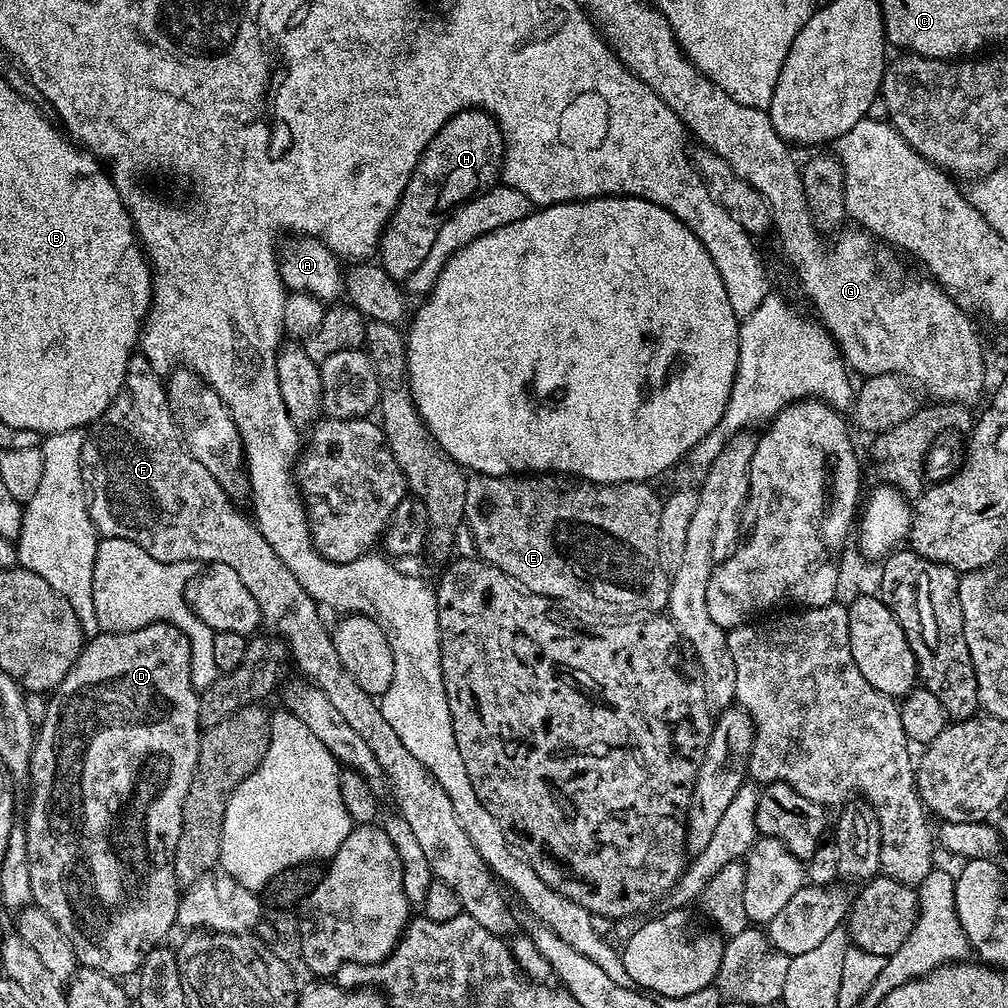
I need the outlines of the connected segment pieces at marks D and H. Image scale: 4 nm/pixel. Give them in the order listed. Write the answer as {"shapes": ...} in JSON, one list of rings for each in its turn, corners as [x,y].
{"shapes":[[[[147,624],[136,630],[129,632],[105,632],[101,631],[99,636],[91,637],[85,643],[84,649],[78,654],[78,658],[74,662],[74,666],[66,674],[66,678],[56,687],[56,691],[47,697],[48,705],[46,706],[46,718],[38,726],[32,742],[32,757],[30,758],[30,770],[28,771],[28,780],[32,784],[32,797],[28,800],[28,821],[22,824],[24,833],[26,834],[26,850],[30,854],[30,890],[32,891],[32,899],[35,907],[41,908],[46,914],[50,914],[50,918],[54,918],[54,922],[62,930],[62,934],[66,934],[66,938],[70,942],[70,946],[74,950],[77,961],[83,967],[93,968],[107,976],[117,978],[125,978],[131,974],[139,973],[142,962],[146,958],[146,954],[150,954],[152,948],[159,948],[165,943],[164,935],[171,928],[177,927],[177,916],[179,914],[179,902],[182,895],[181,885],[176,882],[174,874],[174,850],[178,838],[182,834],[182,806],[186,802],[186,794],[190,790],[190,782],[196,773],[196,763],[198,762],[198,754],[200,753],[200,737],[202,729],[200,726],[200,715],[198,714],[198,706],[200,705],[200,692],[194,686],[192,675],[190,674],[190,642],[186,638],[186,634],[182,634],[182,630],[178,630],[172,624]]],[[[465,108],[463,112],[454,114],[450,122],[446,122],[446,126],[438,130],[438,134],[434,134],[434,138],[421,154],[418,166],[412,171],[410,182],[388,220],[388,227],[380,235],[378,263],[386,270],[390,279],[407,281],[408,276],[414,274],[418,266],[422,266],[426,254],[430,254],[430,246],[434,246],[434,238],[438,238],[438,230],[453,209],[483,192],[485,188],[493,187],[501,179],[503,162],[504,136],[500,133],[500,125],[489,112],[482,112],[479,108]]]]}

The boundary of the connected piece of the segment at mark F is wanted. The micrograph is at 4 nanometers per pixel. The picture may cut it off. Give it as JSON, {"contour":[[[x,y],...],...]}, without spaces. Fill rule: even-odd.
{"contour":[[[134,354],[128,359],[124,387],[116,395],[114,402],[110,402],[108,409],[83,433],[80,442],[80,479],[86,489],[88,513],[101,537],[126,538],[126,542],[142,546],[142,550],[146,550],[150,558],[158,558],[158,562],[194,560],[205,565],[225,564],[236,571],[238,578],[242,578],[242,586],[246,586],[254,602],[258,602],[263,627],[288,645],[291,659],[300,667],[299,675],[308,683],[318,686],[322,694],[330,698],[342,718],[346,718],[348,725],[362,737],[366,746],[370,746],[374,758],[378,758],[378,766],[382,766],[387,787],[390,792],[392,788],[392,796],[400,807],[397,808],[398,814],[406,818],[406,822],[410,822],[410,830],[422,845],[433,877],[446,882],[446,886],[450,886],[450,890],[458,894],[463,915],[474,918],[478,926],[486,926],[486,930],[496,936],[508,938],[516,928],[516,916],[508,905],[509,897],[484,864],[482,854],[478,854],[478,850],[474,848],[474,842],[470,842],[470,834],[462,830],[462,822],[458,822],[458,814],[454,814],[450,798],[446,798],[446,792],[442,790],[442,786],[438,786],[430,770],[426,770],[426,766],[418,762],[418,758],[414,758],[414,754],[410,754],[406,746],[402,746],[402,738],[398,738],[398,734],[394,734],[391,729],[390,722],[382,718],[377,697],[366,694],[366,690],[362,690],[362,686],[354,682],[354,674],[350,674],[350,670],[342,666],[342,658],[338,658],[338,650],[334,650],[329,625],[324,625],[324,620],[320,617],[321,609],[316,601],[310,598],[310,594],[306,594],[306,590],[302,590],[302,586],[298,586],[298,578],[294,578],[294,574],[286,570],[286,562],[282,562],[282,558],[278,558],[278,554],[270,550],[270,542],[262,538],[255,523],[236,509],[239,507],[232,497],[225,494],[224,487],[212,477],[210,470],[206,470],[206,466],[202,466],[198,458],[188,453],[168,405],[165,381],[142,354]]]}

